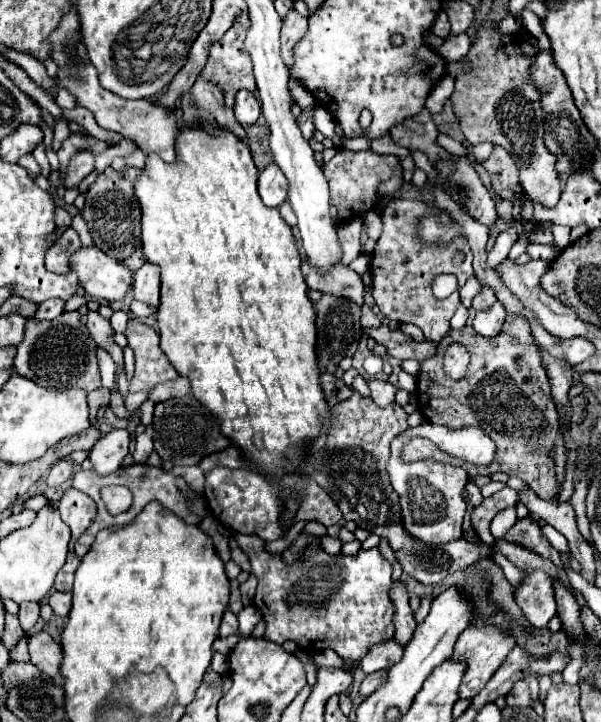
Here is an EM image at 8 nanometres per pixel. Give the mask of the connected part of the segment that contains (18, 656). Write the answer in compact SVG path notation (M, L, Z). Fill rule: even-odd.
M21 636L21 640L17 642L17 646L9 652L11 658L15 660L29 660L29 654L27 654L27 636Z

